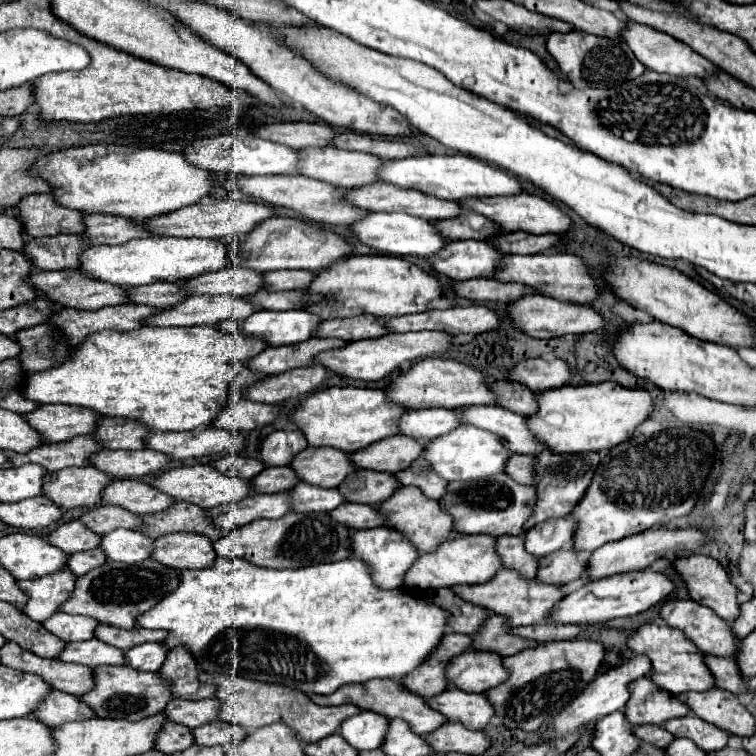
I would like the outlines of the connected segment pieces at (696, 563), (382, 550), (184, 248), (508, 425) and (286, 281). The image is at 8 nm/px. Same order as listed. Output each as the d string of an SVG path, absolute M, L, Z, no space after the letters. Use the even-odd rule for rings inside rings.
M688 556L676 560L676 570L686 580L692 600L712 608L722 620L738 616L738 588L732 584L728 570L710 556Z
M372 528L372 530L358 530L352 536L352 556L366 560L372 566L372 578L380 588L400 588L404 584L406 572L418 560L418 550L414 544L394 528Z
M152 236L144 240L130 240L126 244L118 246L90 246L80 256L80 270L88 272L92 278L118 284L118 286L140 286L140 284L152 284L158 280L164 282L178 282L178 280L190 280L190 276L202 276L202 272L216 272L218 268L226 268L230 258L230 242L236 238L168 238L168 236Z
M502 406L464 408L462 418L466 424L472 424L472 426L498 434L504 440L506 448L510 448L516 454L538 456L544 448L544 444L530 432L526 418L506 410Z
M274 270L264 272L264 290L280 292L280 290L308 290L316 272L308 270Z

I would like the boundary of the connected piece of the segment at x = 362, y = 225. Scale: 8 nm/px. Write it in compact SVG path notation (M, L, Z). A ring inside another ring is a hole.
M370 212L364 220L352 224L352 232L360 238L362 244L376 248L384 254L392 254L392 256L434 256L436 252L440 252L442 248L446 248L446 244L450 240L446 240L446 236L440 232L440 228L436 226L436 222L430 220L422 220L418 216L406 216L402 212Z

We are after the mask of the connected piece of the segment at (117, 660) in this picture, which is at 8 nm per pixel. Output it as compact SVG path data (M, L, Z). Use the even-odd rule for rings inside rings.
M84 640L84 642L72 642L66 644L64 652L58 656L64 662L76 662L76 664L84 664L90 668L102 666L102 664L124 664L126 662L126 654L120 648L114 648L106 642L98 642L94 640Z

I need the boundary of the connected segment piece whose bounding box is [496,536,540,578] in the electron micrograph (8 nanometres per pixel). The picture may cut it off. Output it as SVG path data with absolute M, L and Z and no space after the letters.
M502 536L496 544L500 556L502 556L502 562L508 566L508 568L514 568L518 570L522 576L528 576L528 578L534 578L536 572L538 572L538 562L540 558L538 556L530 556L524 548L524 538L522 536Z

